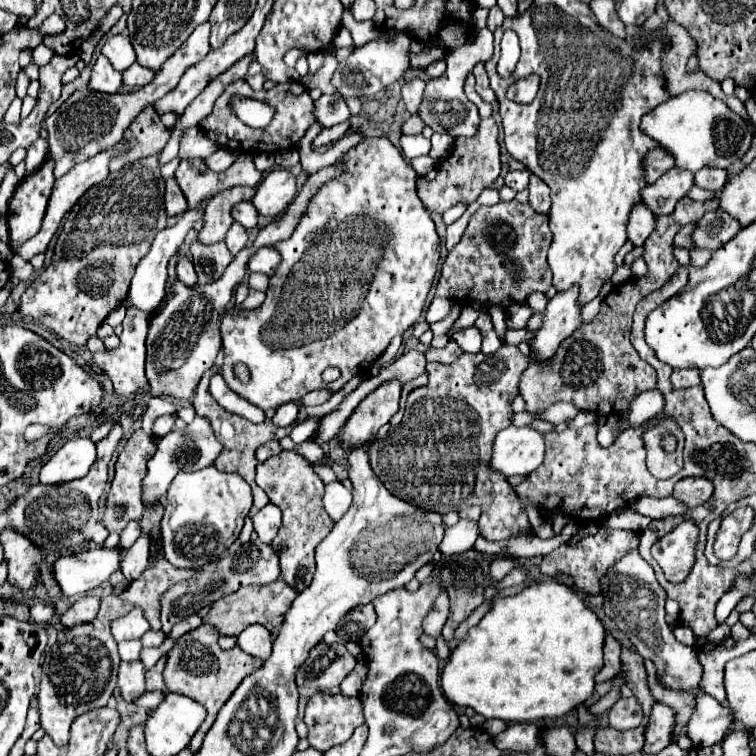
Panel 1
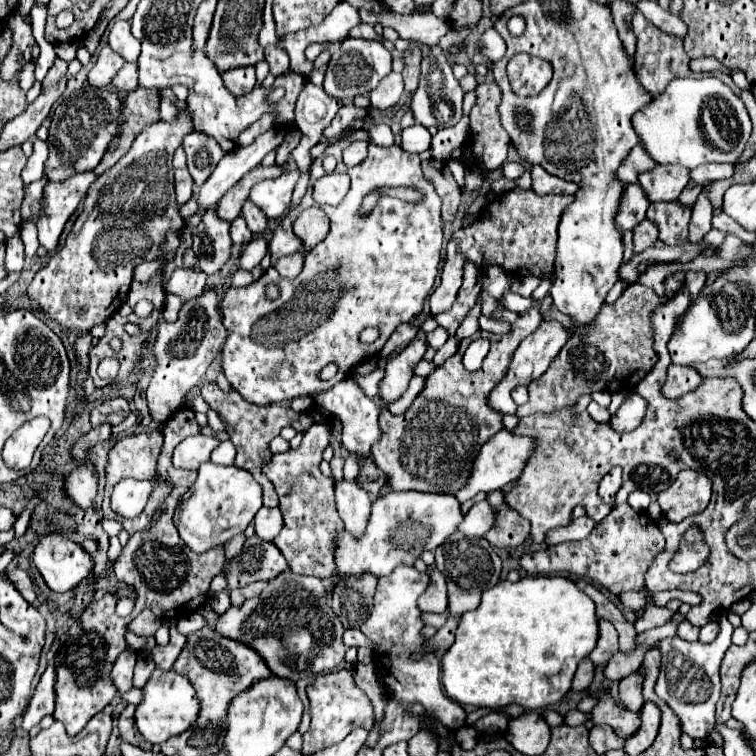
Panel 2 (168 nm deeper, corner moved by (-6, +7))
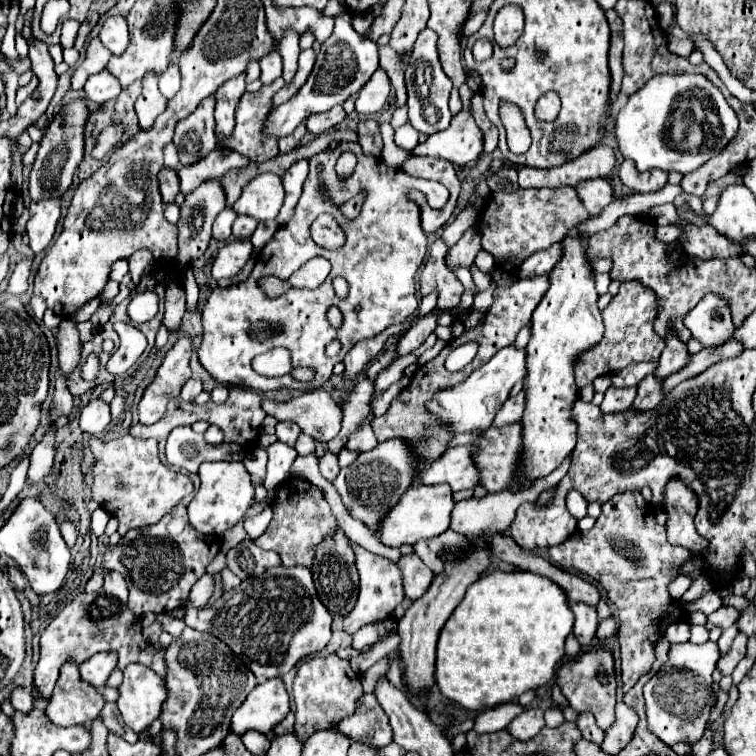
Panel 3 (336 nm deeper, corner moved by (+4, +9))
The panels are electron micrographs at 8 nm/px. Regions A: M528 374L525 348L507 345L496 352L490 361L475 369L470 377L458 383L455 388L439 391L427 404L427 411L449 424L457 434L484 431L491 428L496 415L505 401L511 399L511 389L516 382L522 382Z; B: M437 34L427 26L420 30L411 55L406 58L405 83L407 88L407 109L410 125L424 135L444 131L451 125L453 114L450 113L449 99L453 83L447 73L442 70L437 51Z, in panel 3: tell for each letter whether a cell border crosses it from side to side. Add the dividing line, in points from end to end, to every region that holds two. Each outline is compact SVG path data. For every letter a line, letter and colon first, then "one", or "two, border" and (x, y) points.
A: one
B: one

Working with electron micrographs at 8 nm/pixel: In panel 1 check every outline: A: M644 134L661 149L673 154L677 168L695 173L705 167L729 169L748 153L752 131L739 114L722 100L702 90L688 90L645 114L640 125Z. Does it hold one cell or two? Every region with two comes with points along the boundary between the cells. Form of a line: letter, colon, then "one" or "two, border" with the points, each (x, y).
A: one

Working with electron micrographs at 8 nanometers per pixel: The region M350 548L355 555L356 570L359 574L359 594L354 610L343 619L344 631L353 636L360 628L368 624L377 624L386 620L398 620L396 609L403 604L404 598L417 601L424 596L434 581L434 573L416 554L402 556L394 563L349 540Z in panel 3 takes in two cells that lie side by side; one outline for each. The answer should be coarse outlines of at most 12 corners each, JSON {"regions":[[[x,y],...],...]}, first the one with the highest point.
{"regions":[[[353,540],[359,574],[353,636],[368,624],[398,620],[403,575],[397,563]],[[416,554],[397,564],[405,598],[417,601],[432,585],[434,573]]]}

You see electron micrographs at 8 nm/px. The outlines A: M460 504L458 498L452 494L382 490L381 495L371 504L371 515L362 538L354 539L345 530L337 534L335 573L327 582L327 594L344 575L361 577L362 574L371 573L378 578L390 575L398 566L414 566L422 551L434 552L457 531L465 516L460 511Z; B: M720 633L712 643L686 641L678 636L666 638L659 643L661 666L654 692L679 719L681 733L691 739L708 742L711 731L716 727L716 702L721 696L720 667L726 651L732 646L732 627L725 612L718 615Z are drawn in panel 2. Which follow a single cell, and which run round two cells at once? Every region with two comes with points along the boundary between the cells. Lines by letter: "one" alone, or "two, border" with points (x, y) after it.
A: one
B: one

